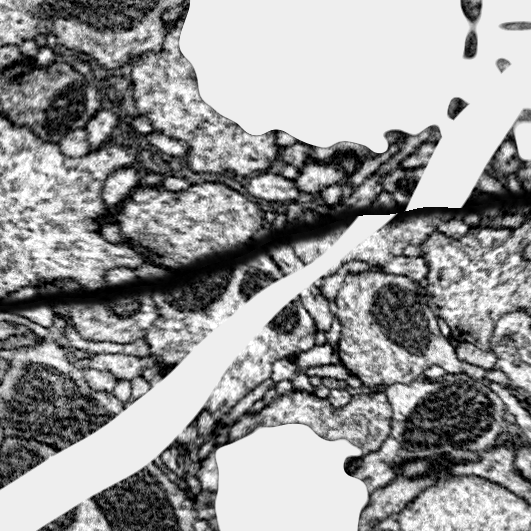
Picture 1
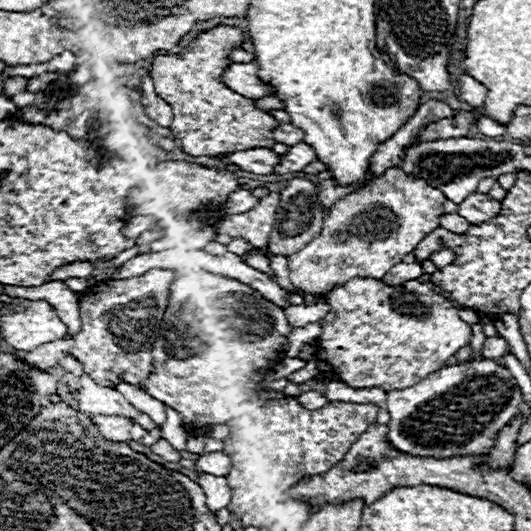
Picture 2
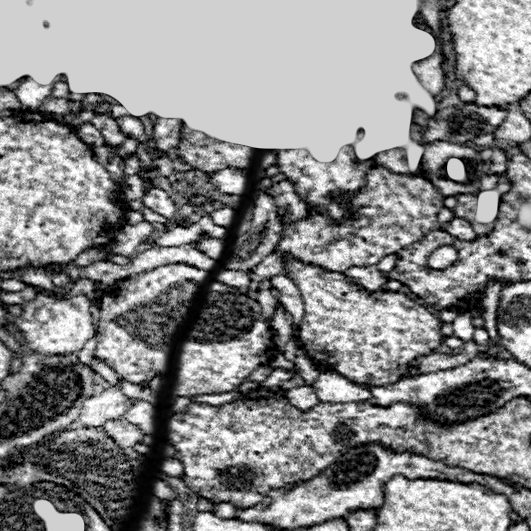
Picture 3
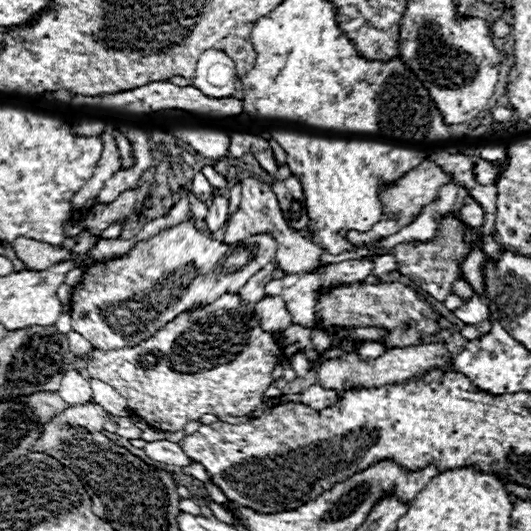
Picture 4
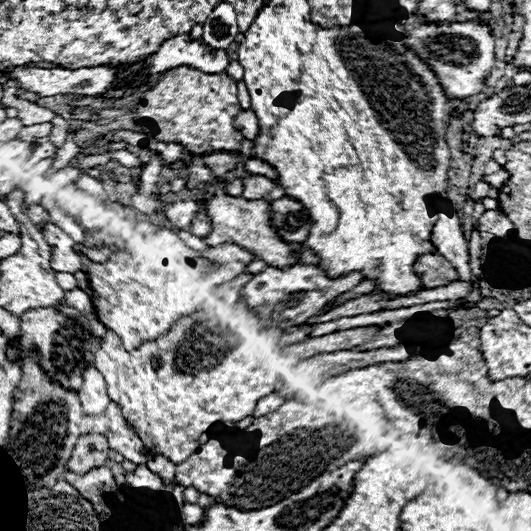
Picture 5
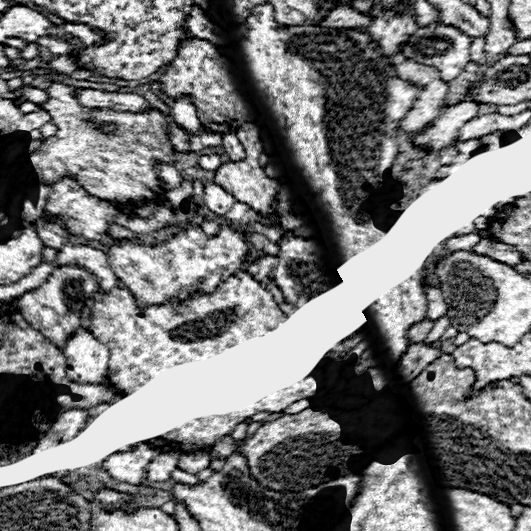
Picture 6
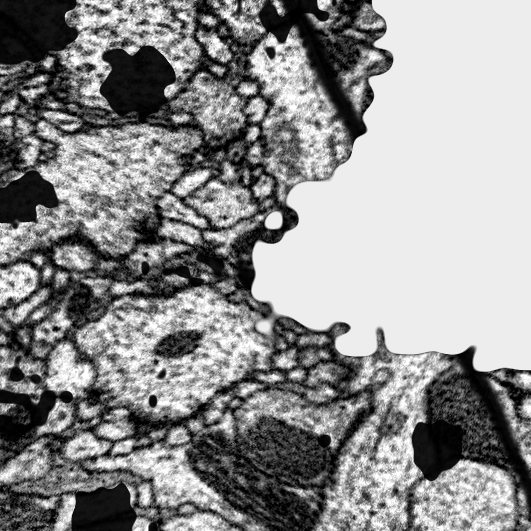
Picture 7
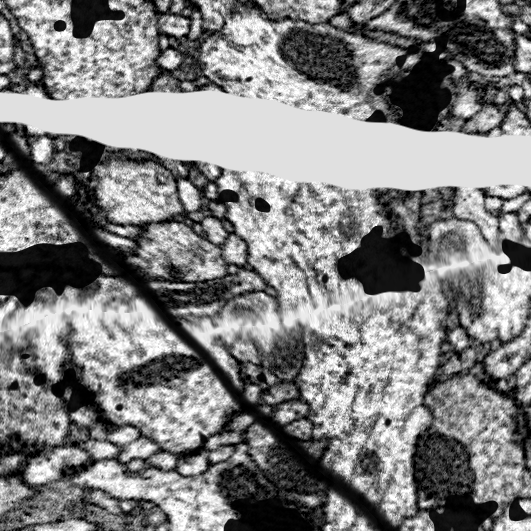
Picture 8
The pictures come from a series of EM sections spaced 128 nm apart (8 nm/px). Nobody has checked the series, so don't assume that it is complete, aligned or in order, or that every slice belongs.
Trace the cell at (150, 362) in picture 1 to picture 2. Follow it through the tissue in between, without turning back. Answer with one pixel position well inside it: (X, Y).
(94, 400)

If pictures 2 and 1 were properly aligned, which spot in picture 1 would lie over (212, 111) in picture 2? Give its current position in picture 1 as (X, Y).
(208, 125)

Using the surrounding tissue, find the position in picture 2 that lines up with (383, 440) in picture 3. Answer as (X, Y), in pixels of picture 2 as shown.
(384, 441)

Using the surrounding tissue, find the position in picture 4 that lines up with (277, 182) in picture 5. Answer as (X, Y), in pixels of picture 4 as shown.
(276, 164)

